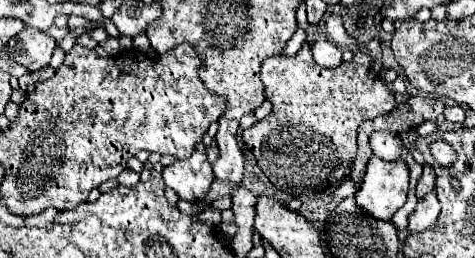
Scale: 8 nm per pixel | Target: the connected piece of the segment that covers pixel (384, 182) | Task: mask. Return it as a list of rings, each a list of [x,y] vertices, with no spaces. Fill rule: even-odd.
[[[372,157],[360,191],[354,195],[358,209],[378,221],[390,221],[406,203],[408,165],[404,161],[384,161]]]

